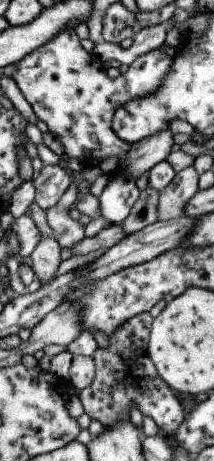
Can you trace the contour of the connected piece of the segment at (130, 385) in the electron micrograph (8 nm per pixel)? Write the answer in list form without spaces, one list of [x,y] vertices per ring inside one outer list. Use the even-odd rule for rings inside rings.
[[[148,312],[124,321],[120,329],[114,329],[114,333],[108,336],[108,345],[94,351],[91,357],[94,379],[88,387],[76,393],[84,414],[90,420],[95,419],[110,429],[116,421],[129,419],[129,411],[132,405],[136,405],[143,417],[150,417],[154,421],[163,436],[173,435],[184,420],[184,409],[178,397],[160,380],[146,354],[152,321]]]

